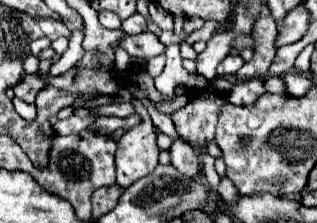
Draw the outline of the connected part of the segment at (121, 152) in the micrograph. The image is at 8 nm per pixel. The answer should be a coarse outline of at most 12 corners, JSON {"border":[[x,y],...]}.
{"border":[[131,97],[143,123],[117,141],[117,181],[121,189],[151,173],[159,163],[149,113]]}

